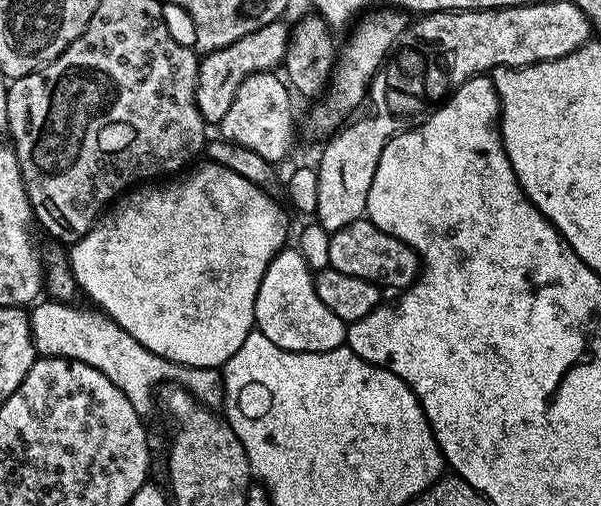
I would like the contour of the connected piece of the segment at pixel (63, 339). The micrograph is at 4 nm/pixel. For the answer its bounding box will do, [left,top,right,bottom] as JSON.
[29,300,223,418]

